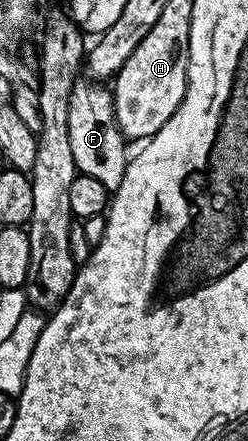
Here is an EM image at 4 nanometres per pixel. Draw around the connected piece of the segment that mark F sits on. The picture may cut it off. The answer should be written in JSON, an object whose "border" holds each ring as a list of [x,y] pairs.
{"border":[[[85,77],[76,78],[70,89],[66,125],[69,127],[69,147],[72,148],[76,170],[92,175],[93,179],[105,184],[108,192],[113,193],[124,178],[129,153],[125,151],[126,138],[116,122],[112,90],[102,82]]]}

